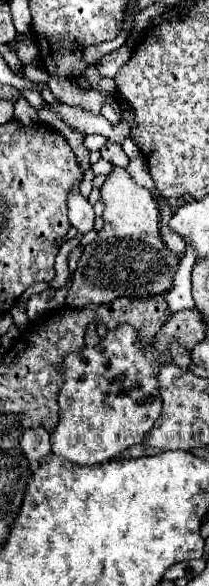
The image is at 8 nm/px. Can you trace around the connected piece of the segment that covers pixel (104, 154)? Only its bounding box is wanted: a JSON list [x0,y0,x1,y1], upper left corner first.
[101,142,129,168]

